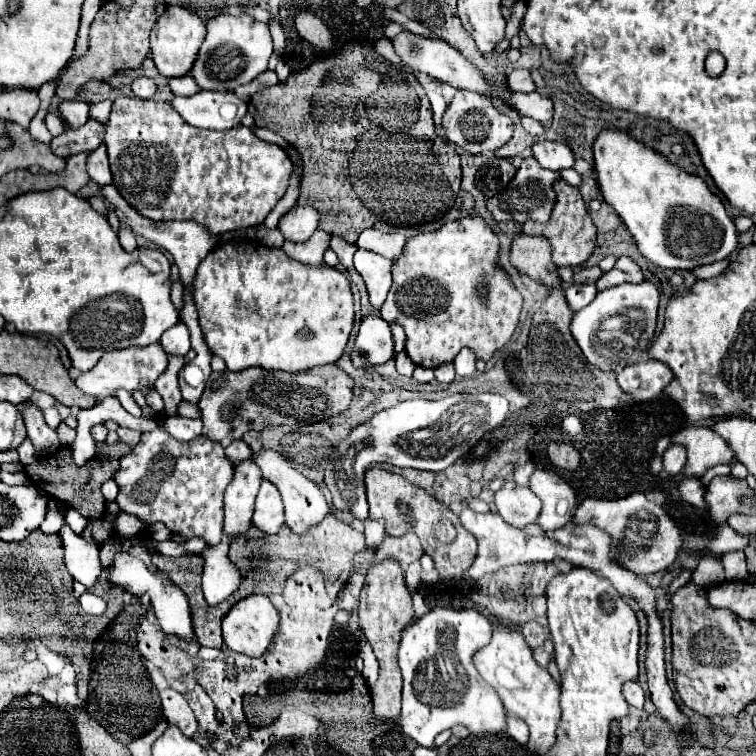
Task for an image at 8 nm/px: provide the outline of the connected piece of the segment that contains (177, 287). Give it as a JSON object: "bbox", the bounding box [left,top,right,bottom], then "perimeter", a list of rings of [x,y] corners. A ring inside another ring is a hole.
{"bbox":[170,281,184,313],"perimeter":[[[178,281],[178,283],[172,285],[172,293],[170,293],[170,299],[172,299],[172,303],[174,303],[174,307],[176,307],[178,313],[180,313],[180,309],[184,309],[182,297],[184,297],[184,287],[182,287],[182,283]]]}

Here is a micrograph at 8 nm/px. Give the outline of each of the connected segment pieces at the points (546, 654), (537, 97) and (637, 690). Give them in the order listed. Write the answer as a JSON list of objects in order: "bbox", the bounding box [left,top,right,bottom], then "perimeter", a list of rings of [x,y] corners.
[{"bbox":[532,647,552,669],"perimeter":[[[536,647],[532,653],[534,653],[536,663],[538,663],[540,667],[548,669],[548,665],[550,665],[550,661],[552,661],[552,653],[550,653],[546,647]]]},{"bbox":[508,91,552,123],"perimeter":[[[538,91],[522,95],[522,93],[508,93],[508,103],[520,113],[520,115],[528,115],[540,123],[546,123],[548,119],[552,119],[552,101],[544,95],[540,95]]]},{"bbox":[622,681,644,709],"perimeter":[[[636,681],[624,683],[622,693],[624,693],[626,701],[628,701],[632,707],[638,707],[638,709],[644,707],[644,691],[642,691],[642,687],[640,687]]]}]

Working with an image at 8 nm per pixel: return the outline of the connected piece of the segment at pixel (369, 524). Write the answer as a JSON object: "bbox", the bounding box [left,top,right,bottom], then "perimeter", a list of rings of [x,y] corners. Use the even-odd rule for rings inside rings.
{"bbox":[364,519,384,547],"perimeter":[[[366,519],[364,521],[364,535],[366,535],[366,545],[368,547],[378,547],[384,539],[384,523],[382,521],[374,521],[374,519]]]}

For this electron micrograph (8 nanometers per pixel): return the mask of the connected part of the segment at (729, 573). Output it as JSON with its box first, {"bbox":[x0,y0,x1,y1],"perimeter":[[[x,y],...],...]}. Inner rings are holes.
{"bbox":[722,551,748,581],"perimeter":[[[742,551],[728,553],[722,563],[724,563],[724,571],[726,571],[726,579],[728,581],[740,581],[742,577],[748,575],[748,571],[746,571],[746,559],[744,559]]]}

